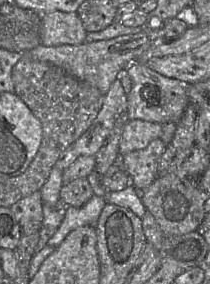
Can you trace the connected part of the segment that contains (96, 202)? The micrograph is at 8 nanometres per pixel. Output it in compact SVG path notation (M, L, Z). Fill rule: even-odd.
M94 195L82 207L66 206L65 216L47 245L56 249L71 231L82 226L95 227L105 204L103 197Z

